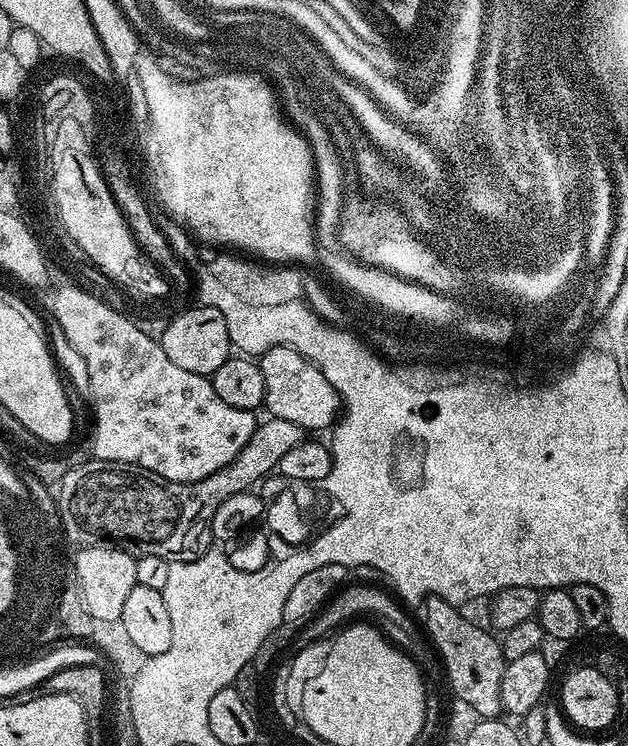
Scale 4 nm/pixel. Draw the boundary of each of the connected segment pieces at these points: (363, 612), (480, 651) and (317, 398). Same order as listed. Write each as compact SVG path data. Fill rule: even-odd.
M349 583L347 586L341 588L340 591L317 612L313 620L308 621L308 623L297 632L294 641L295 647L302 649L310 646L324 636L331 636L333 632L345 627L349 622L356 622L363 618L365 621L370 622L373 628L377 628L380 633L382 633L394 647L399 648L401 652L413 658L421 658L420 656L424 656L427 652L430 652L429 641L422 635L418 624L418 629L416 629L415 622L403 612L405 609L401 607L391 595L389 596L390 597L388 597L382 589L371 588L368 584Z
M437 596L423 601L424 624L431 647L440 651L448 684L463 707L472 707L480 718L496 718L501 715L500 687L504 673L505 659L501 641L487 627L475 628L457 605ZM428 627L428 632L427 628ZM496 638L496 640L495 640Z
M274 346L258 358L262 379L266 381L263 407L269 417L286 418L294 426L302 426L305 433L320 434L323 428L331 429L342 412L340 395L326 382L326 378L311 360L290 346Z

